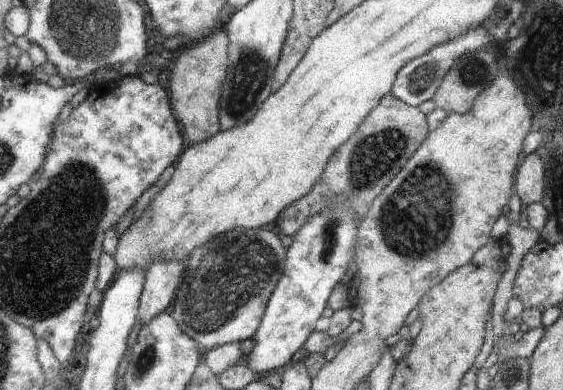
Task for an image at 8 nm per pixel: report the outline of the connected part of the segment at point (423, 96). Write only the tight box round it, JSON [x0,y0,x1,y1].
[390,25,495,106]

